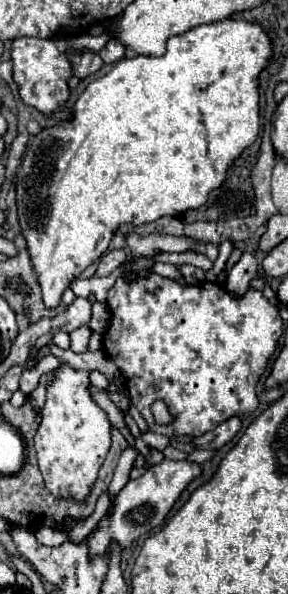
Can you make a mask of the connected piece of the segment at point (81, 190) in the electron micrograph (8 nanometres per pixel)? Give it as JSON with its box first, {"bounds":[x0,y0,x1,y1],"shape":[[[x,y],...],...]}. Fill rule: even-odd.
{"bounds":[16,19,272,307],"shape":[[[224,19],[218,23],[210,23],[210,25],[200,25],[194,27],[182,35],[174,35],[168,39],[166,43],[166,53],[162,57],[146,57],[146,55],[138,55],[132,59],[120,59],[104,77],[92,81],[84,93],[78,97],[78,101],[72,107],[72,117],[68,121],[62,121],[60,125],[42,129],[38,135],[32,137],[28,149],[26,149],[26,157],[22,157],[22,165],[18,169],[18,183],[16,183],[16,205],[18,205],[18,223],[20,223],[20,231],[26,239],[28,245],[28,253],[34,265],[34,271],[38,275],[38,283],[42,287],[42,295],[44,295],[44,305],[46,307],[56,307],[60,303],[60,297],[64,293],[66,287],[70,287],[70,283],[88,267],[92,265],[96,259],[100,259],[110,241],[114,239],[116,231],[120,229],[120,225],[124,223],[132,223],[132,225],[144,225],[144,223],[152,223],[160,217],[176,217],[184,211],[190,209],[198,209],[206,203],[210,191],[218,189],[226,177],[226,169],[228,165],[246,149],[250,147],[256,137],[258,137],[258,129],[260,129],[260,115],[258,115],[258,73],[268,65],[272,55],[272,47],[270,47],[270,39],[264,33],[264,29],[256,23],[246,23],[246,21],[232,21],[232,19]],[[60,179],[60,183],[64,181],[66,189],[68,189],[68,199],[64,203],[64,209],[60,209],[60,219],[64,219],[64,223],[56,223],[56,181]]]}

